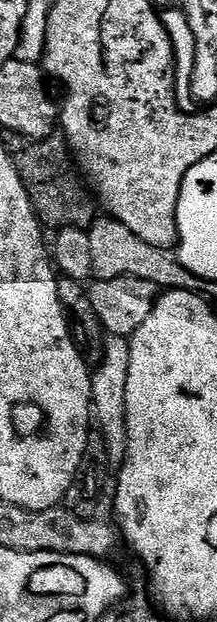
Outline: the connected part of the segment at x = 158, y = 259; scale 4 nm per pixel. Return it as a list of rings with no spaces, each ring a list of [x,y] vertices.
[[[95,220],[92,226],[93,272],[99,273],[97,276],[101,280],[106,281],[118,276],[136,276],[145,281],[153,281],[158,287],[193,288],[195,286],[195,273],[186,268],[173,252],[140,239],[140,235],[136,235],[136,231],[128,228],[123,221],[102,220]]]

